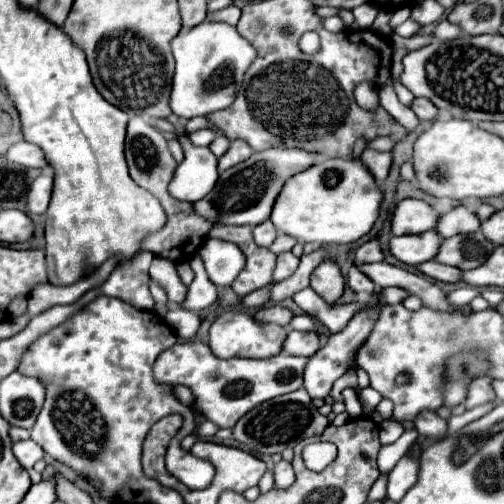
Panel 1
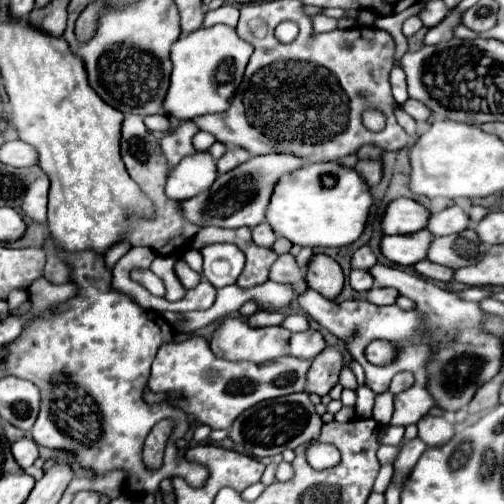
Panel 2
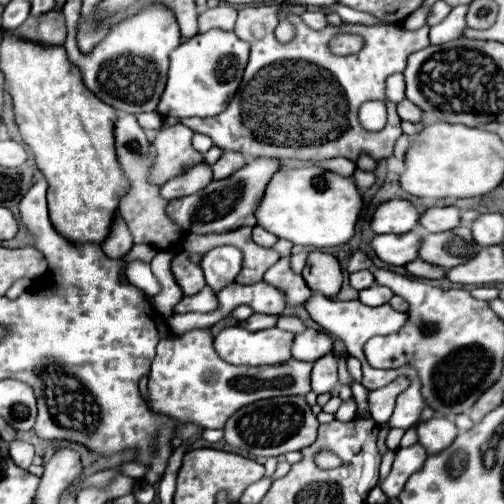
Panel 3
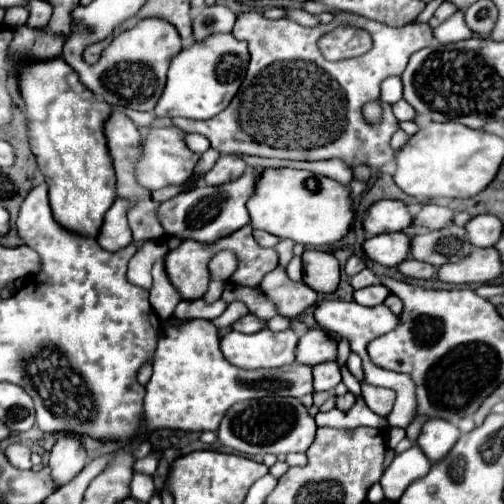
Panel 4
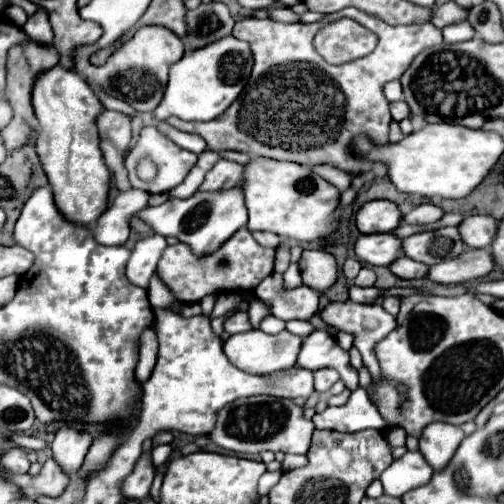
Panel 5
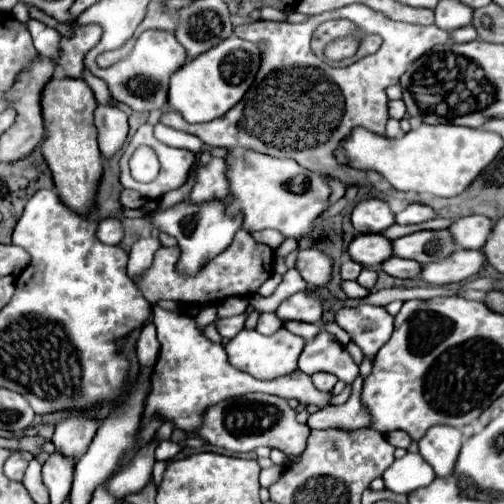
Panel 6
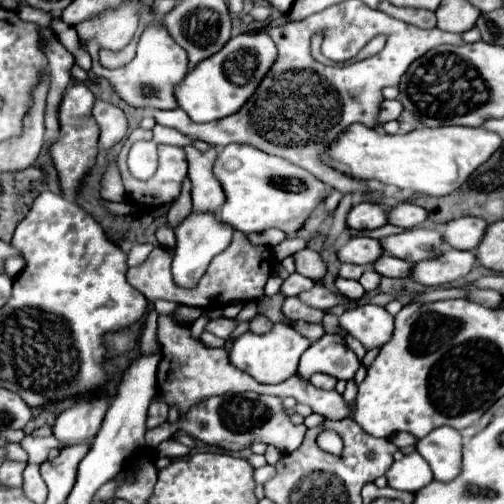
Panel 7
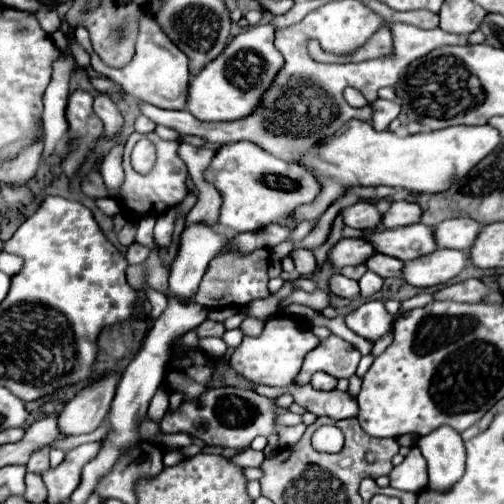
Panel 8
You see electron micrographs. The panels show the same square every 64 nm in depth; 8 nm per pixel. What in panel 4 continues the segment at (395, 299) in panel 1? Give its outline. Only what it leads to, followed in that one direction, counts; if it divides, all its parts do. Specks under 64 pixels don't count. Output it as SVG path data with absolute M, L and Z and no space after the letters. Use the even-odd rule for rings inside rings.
M374 284L374 286L368 286L368 288L362 288L362 290L356 290L354 292L354 300L362 306L378 306L386 300L386 296L390 294L388 288L384 288L382 284Z

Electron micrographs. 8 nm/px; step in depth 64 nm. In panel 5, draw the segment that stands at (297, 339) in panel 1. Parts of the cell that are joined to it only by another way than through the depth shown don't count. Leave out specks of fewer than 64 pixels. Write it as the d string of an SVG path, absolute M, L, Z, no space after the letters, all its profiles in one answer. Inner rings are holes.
M314 330L310 336L304 338L298 354L298 366L308 370L336 368L348 390L358 388L358 372L350 366L348 352L344 352L338 346L336 338L326 330Z

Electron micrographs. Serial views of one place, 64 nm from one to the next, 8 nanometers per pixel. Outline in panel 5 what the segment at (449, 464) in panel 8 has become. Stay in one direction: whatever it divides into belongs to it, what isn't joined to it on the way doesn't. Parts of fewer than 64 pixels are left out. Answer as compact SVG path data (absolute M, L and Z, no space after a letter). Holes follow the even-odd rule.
M432 422L420 434L420 452L434 470L440 470L454 456L462 438L462 428L446 422Z

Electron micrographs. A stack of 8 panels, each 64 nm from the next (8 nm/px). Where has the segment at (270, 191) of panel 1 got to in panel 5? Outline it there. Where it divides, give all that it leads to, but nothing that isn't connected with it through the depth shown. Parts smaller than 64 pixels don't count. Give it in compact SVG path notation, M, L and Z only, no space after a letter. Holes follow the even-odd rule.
M238 186L228 188L228 190L214 190L214 192L194 192L190 198L182 200L182 198L172 198L160 206L148 206L144 210L138 212L142 220L146 220L156 234L162 236L174 236L180 242L188 244L196 256L204 256L208 252L214 252L216 248L220 248L220 244L224 244L224 240L228 240L236 230L240 230L242 226L246 226L248 222L248 214L246 214L246 206L244 206L244 192Z

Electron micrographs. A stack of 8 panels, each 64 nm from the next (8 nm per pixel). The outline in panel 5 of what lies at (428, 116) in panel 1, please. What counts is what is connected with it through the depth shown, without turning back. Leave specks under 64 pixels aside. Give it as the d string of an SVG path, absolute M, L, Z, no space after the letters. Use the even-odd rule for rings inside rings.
M400 100L400 102L392 102L392 104L390 104L390 112L392 112L392 118L394 118L396 122L400 122L400 120L404 120L404 118L410 116L410 108L408 108L408 104L404 104L402 100Z

